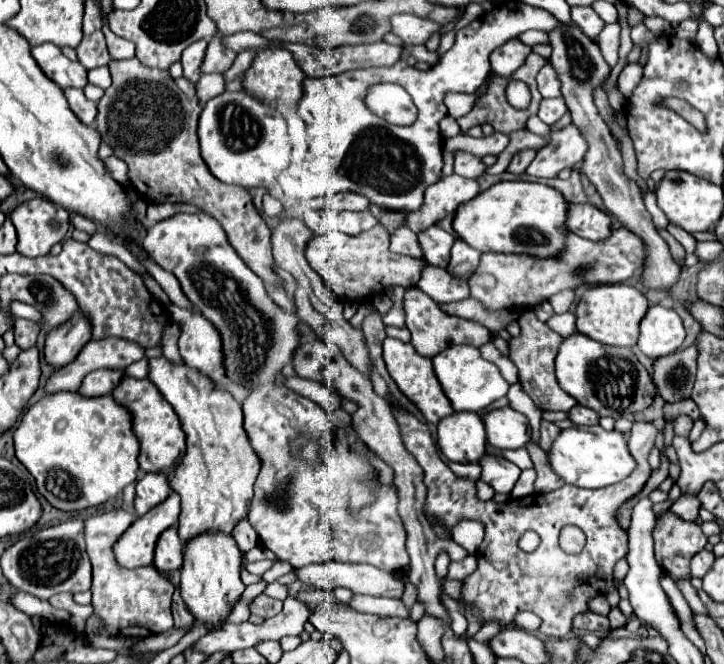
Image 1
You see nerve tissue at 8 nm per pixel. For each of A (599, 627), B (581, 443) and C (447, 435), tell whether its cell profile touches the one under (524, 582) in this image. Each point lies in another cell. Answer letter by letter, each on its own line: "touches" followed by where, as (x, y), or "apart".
A: touches (574, 617)
B: touches (615, 482)
C: touches (440, 451)

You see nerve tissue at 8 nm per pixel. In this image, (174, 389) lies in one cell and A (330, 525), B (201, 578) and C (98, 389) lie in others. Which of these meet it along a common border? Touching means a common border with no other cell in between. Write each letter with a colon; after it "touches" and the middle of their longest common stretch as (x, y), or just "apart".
A: touches (255, 453)
B: touches (208, 532)
C: apart

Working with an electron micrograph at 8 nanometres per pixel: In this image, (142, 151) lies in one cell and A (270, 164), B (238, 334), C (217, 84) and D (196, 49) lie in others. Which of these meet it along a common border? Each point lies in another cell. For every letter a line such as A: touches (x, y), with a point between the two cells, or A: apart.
A: touches (206, 162)
B: touches (234, 248)
C: touches (196, 94)
D: touches (188, 79)

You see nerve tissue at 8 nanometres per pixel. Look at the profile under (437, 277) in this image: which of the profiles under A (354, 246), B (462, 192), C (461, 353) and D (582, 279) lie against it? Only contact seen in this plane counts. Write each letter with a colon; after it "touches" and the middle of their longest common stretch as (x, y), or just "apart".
A: touches (421, 274)
B: apart
C: apart
D: touches (469, 287)

